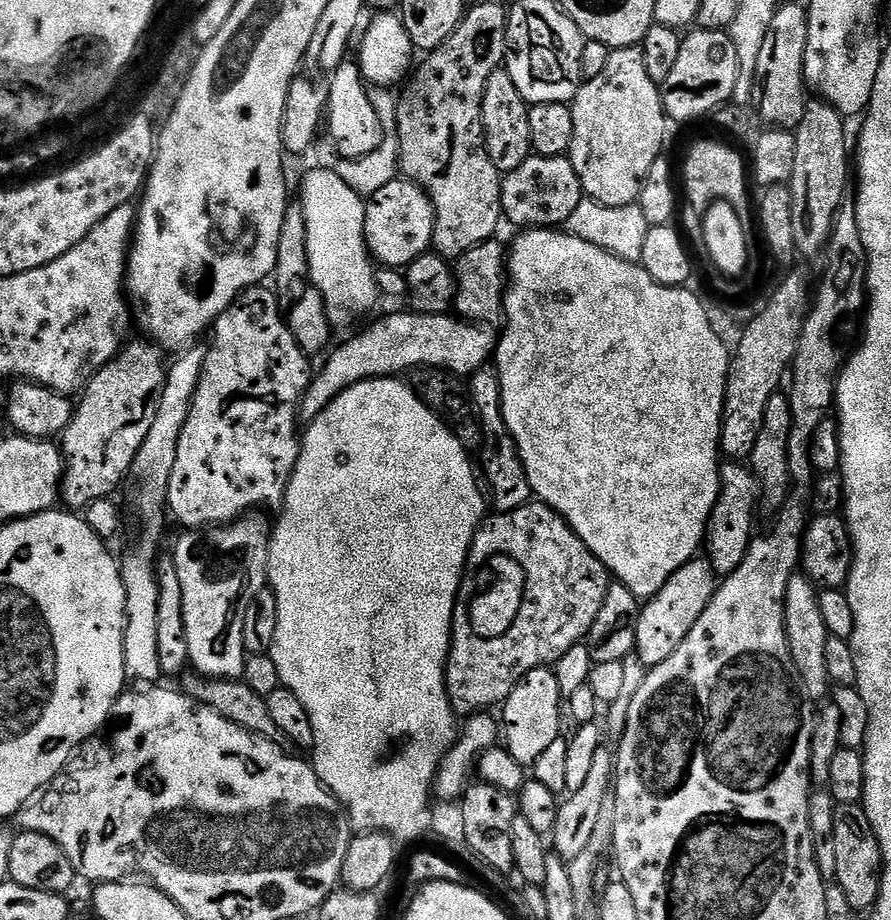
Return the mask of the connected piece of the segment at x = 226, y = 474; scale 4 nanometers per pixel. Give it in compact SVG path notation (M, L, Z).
M257 286L254 288L249 288L239 300L234 301L226 311L220 315L214 325L214 333L216 332L216 337L213 338L211 347L208 348L208 357L204 363L204 369L202 370L202 378L198 382L198 390L194 394L194 402L190 406L190 418L186 418L186 426L182 426L182 438L178 438L178 458L174 461L174 470L170 470L170 486L168 487L168 506L167 511L172 512L176 515L176 520L181 524L181 529L184 530L207 530L213 526L223 526L226 524L231 524L233 520L240 519L241 516L251 513L253 510L264 510L260 508L268 507L273 508L273 510L279 509L284 503L284 496L288 493L288 483L292 480L292 472L296 468L296 463L300 457L300 450L302 447L301 437L296 436L296 424L298 425L298 413L300 410L300 402L304 399L304 391L308 389L310 383L310 371L308 372L308 364L310 364L309 357L304 355L303 350L298 346L298 342L294 337L292 337L291 330L288 329L286 323L285 313L282 311L280 313L280 308L282 309L281 297L277 295L271 287L268 286Z

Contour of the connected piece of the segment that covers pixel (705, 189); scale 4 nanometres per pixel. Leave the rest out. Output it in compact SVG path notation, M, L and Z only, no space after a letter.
M700 140L684 156L684 188L683 188L683 184L682 184L682 192L683 192L683 195L684 195L684 192L686 195L688 195L689 202L692 203L694 207L698 208L698 210L705 210L705 209L711 207L711 205L715 204L717 201L724 201L725 203L729 204L730 206L732 206L734 208L734 214L738 214L738 222L742 222L742 230L746 230L747 232L749 232L749 234L752 234L757 231L758 220L757 220L757 217L754 215L753 205L752 205L752 208L750 205L748 205L748 180L747 179L749 180L749 177L746 175L745 157L743 160L743 158L740 157L739 154L736 153L734 149L727 148L726 145L719 144L719 142L716 140Z

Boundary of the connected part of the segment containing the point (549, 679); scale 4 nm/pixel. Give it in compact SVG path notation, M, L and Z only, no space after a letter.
M551 667L535 668L502 705L502 744L514 758L514 762L533 766L549 749L550 744L561 739L560 712L562 716L562 697L558 678Z

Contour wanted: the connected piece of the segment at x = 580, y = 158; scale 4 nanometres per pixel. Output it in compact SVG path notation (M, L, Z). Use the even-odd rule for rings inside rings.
M640 46L615 49L606 62L606 70L598 78L581 83L580 93L570 105L574 118L574 138L570 159L578 174L585 197L597 200L602 206L630 206L637 203L644 179L656 161L661 159L664 148L664 102L661 89L650 78Z

